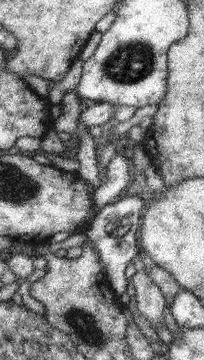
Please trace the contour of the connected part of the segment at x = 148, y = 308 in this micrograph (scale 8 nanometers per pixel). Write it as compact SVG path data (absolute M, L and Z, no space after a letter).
M144 271L135 272L131 280L135 288L135 301L139 313L149 321L153 328L165 325L163 311L167 301L159 287Z

